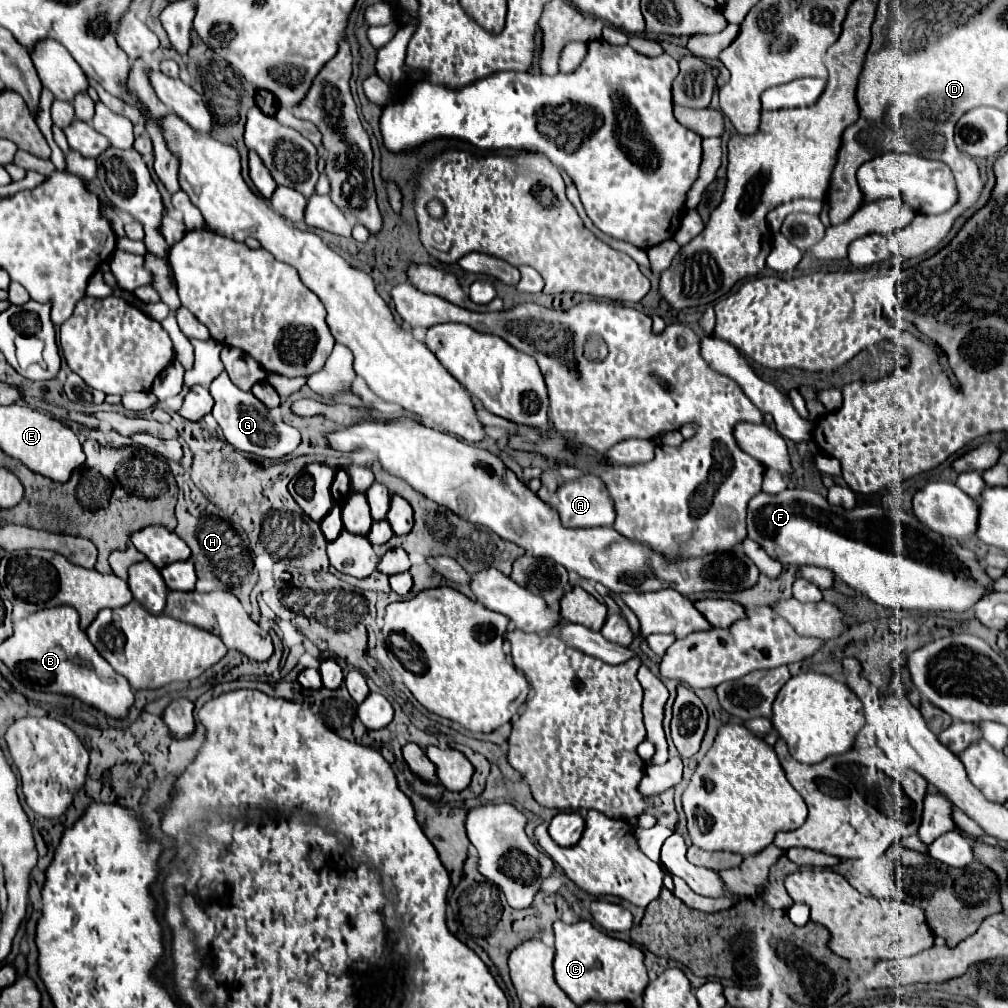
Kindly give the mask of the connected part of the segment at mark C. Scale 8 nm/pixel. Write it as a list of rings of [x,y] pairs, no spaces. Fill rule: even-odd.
[[[557,920],[553,928],[557,950],[553,960],[555,982],[577,1006],[587,1000],[633,1002],[641,998],[645,986],[649,984],[649,978],[643,964],[643,952],[637,946],[615,940],[585,920],[575,924],[563,924],[561,920]]]

